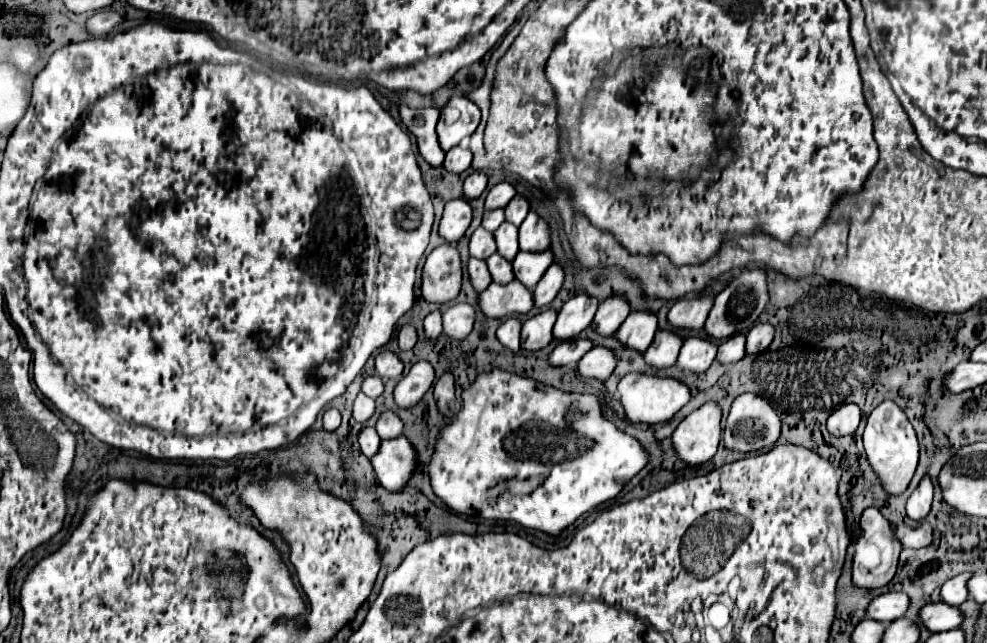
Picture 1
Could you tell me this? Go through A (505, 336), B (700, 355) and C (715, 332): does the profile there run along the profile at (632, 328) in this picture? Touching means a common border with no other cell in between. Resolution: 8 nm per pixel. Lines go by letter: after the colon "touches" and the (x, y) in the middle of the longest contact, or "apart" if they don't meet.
A: apart
B: apart
C: apart

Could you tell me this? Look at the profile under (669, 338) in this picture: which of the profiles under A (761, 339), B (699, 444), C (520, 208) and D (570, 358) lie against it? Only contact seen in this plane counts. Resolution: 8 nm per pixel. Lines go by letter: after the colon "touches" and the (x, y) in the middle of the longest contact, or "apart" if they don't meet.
A: apart
B: apart
C: apart
D: apart

